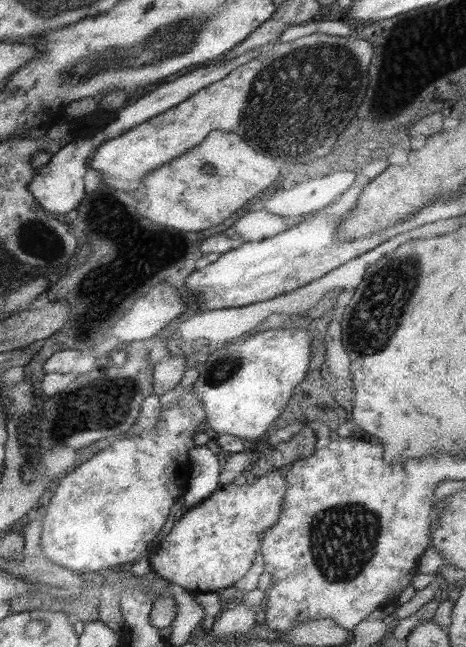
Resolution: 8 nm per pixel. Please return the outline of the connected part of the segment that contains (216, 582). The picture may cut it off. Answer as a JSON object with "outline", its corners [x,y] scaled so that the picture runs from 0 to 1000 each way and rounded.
{"outline":[[[612,725],[579,728],[547,747],[472,751],[429,781],[403,787],[328,850],[324,883],[412,917],[474,915],[513,900],[560,850],[564,822],[601,798],[609,757],[618,754]]]}

